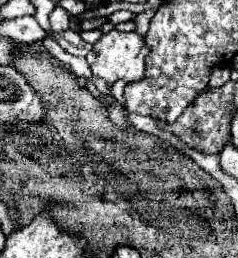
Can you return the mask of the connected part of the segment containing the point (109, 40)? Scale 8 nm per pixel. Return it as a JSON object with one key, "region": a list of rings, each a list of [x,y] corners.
{"region":[[[112,29],[94,43],[86,59],[96,77],[114,85],[116,79],[124,79],[126,83],[142,79],[146,55],[148,47],[144,45],[142,35],[136,31],[124,33]]]}

